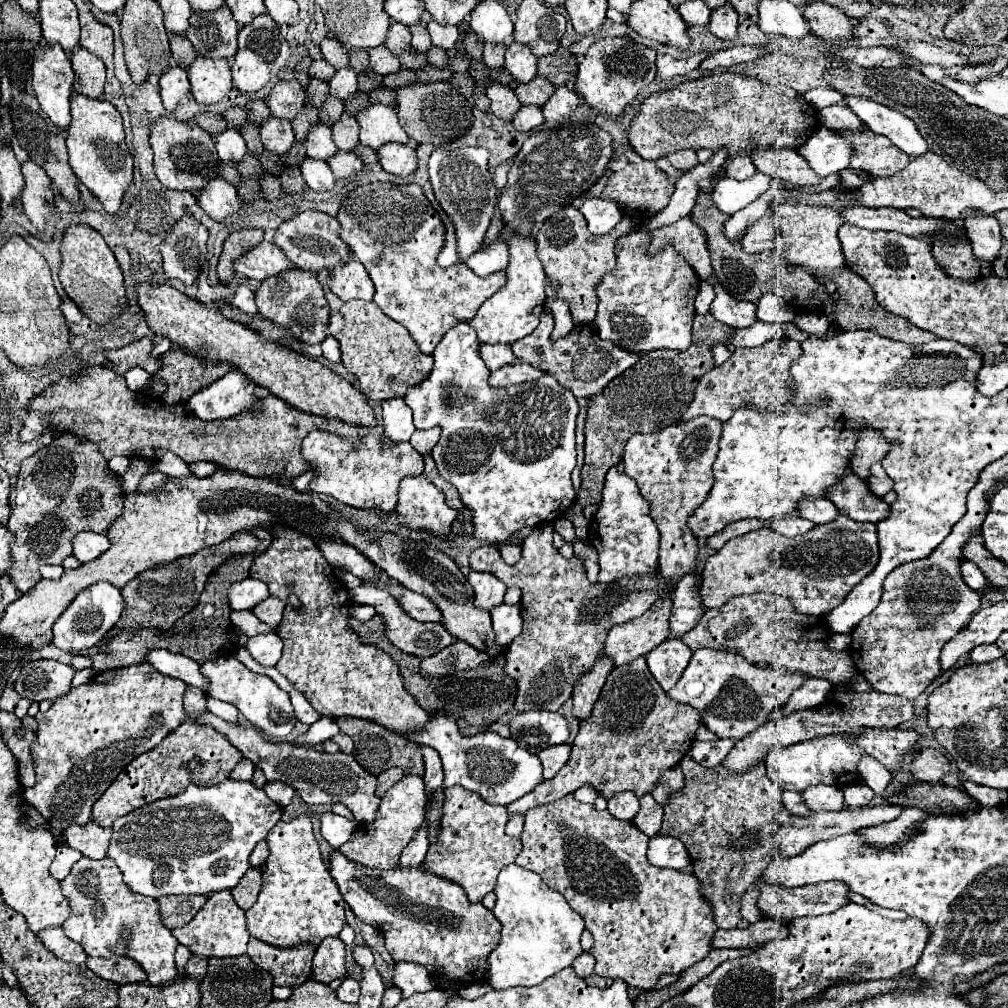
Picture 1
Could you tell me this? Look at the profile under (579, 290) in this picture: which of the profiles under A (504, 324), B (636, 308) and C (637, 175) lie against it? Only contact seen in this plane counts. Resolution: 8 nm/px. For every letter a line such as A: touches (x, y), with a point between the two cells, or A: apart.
A: touches (539, 258)
B: touches (610, 271)
C: touches (630, 220)

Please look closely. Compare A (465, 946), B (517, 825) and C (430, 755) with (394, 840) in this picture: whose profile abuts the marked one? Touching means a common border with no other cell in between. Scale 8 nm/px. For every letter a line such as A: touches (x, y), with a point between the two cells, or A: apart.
A: touches (365, 865)
B: apart
C: touches (424, 788)

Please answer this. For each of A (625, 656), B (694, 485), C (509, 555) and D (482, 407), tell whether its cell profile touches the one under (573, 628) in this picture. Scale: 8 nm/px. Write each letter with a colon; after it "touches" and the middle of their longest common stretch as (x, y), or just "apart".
A: touches (630, 619)
B: touches (666, 581)
C: touches (508, 563)
D: touches (542, 523)

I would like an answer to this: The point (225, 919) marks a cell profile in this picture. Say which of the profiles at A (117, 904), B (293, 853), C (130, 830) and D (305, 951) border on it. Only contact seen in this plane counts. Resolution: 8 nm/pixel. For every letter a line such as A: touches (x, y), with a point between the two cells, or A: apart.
A: touches (174, 936)
B: touches (245, 925)
C: touches (218, 891)
D: touches (247, 944)

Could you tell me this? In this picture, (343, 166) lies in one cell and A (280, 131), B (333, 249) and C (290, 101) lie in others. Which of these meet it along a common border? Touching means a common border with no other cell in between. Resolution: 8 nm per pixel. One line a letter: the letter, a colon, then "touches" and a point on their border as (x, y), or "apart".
A: apart
B: apart
C: apart

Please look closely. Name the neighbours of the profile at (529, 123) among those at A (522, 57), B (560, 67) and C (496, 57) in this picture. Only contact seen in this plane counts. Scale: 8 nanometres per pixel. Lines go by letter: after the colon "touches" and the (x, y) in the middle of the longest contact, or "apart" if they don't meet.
A: apart
B: apart
C: apart

